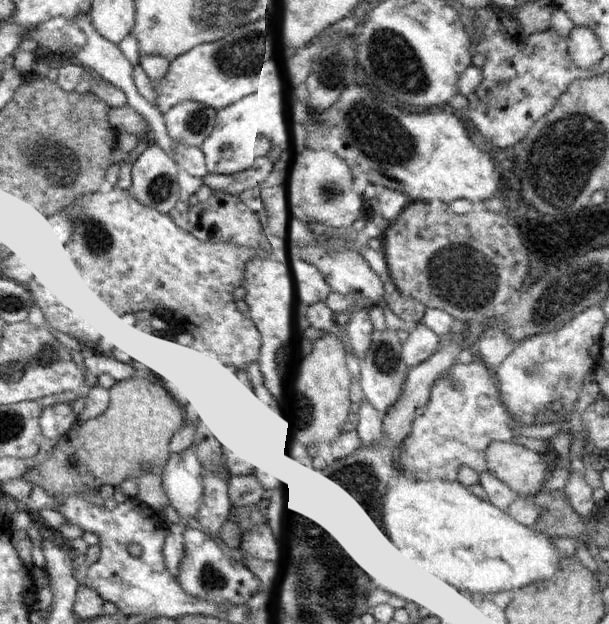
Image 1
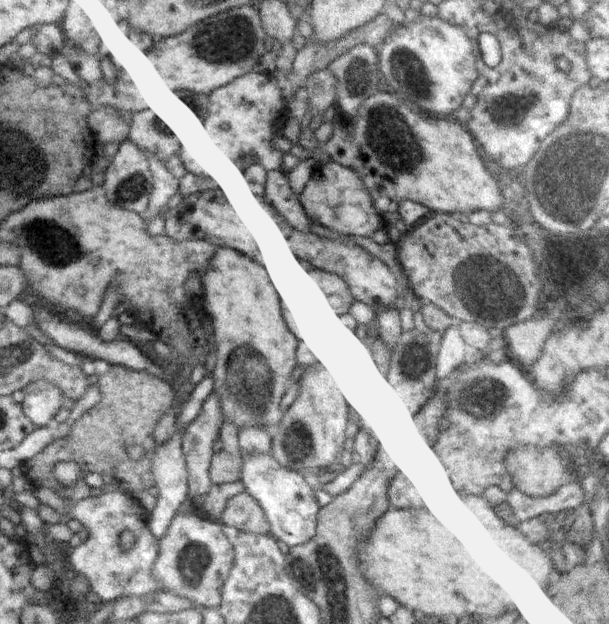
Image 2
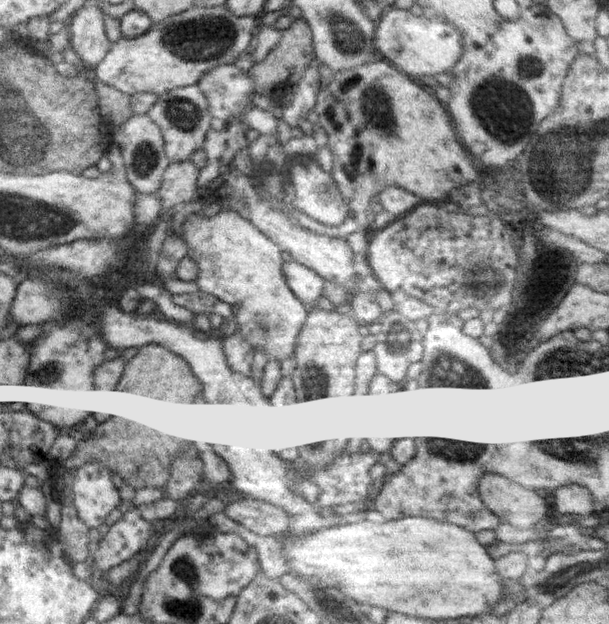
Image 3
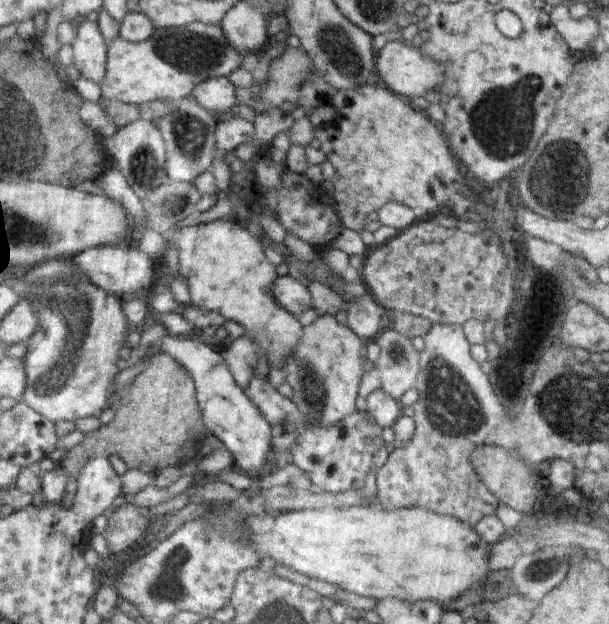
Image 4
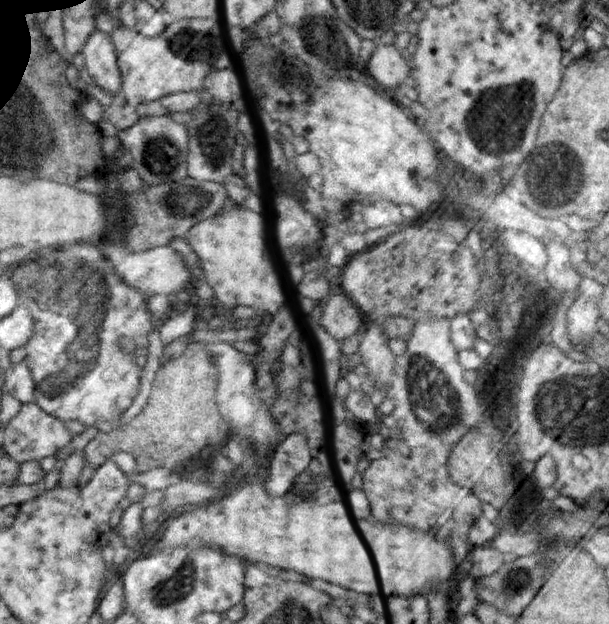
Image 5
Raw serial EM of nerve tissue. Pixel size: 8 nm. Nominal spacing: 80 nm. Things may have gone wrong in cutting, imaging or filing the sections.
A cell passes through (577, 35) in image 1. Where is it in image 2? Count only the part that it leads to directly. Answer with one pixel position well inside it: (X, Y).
(601, 58)

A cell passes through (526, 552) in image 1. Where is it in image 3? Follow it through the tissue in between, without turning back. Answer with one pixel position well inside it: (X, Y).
(431, 569)

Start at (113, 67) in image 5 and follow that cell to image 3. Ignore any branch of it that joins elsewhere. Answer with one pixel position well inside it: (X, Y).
(86, 29)

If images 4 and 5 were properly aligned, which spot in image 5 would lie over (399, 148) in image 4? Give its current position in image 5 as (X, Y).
(391, 150)

